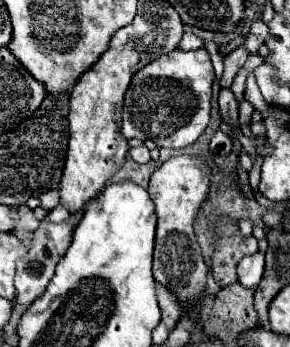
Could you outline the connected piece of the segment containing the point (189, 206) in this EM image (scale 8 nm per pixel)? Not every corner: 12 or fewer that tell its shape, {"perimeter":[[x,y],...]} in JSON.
{"perimeter":[[202,157],[150,177],[154,279],[196,301],[206,265],[192,229],[210,191]]}

